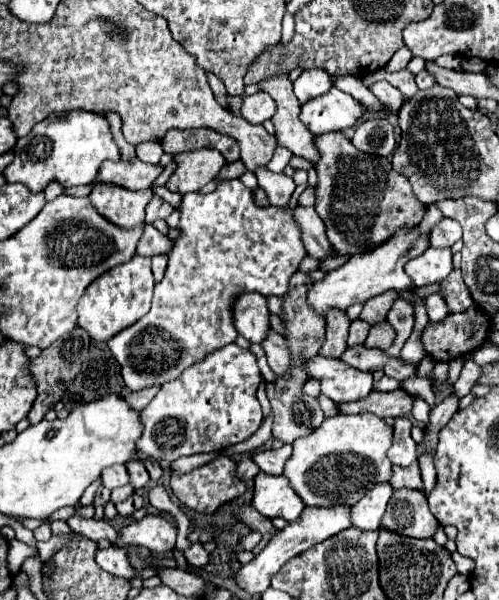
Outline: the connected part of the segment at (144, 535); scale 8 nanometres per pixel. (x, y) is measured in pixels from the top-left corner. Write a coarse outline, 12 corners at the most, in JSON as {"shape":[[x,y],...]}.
{"shape":[[145,515],[119,529],[117,545],[175,549],[177,529],[161,515]]}

